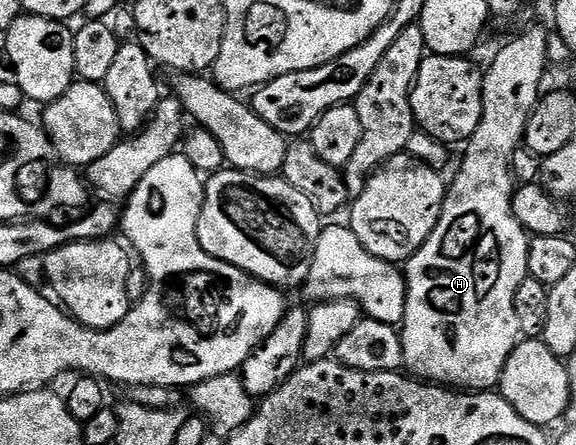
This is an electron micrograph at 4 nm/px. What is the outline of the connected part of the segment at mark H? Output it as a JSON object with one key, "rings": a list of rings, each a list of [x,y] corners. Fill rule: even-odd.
{"rings":[[[529,28],[526,32],[515,37],[510,44],[505,44],[497,52],[497,57],[486,67],[483,72],[483,114],[475,134],[464,145],[465,157],[461,160],[461,173],[448,185],[445,193],[445,205],[441,211],[439,222],[435,226],[433,233],[423,242],[423,246],[404,265],[403,275],[405,286],[409,297],[405,307],[405,319],[403,327],[400,329],[401,341],[403,342],[403,354],[405,355],[404,367],[408,369],[414,377],[425,382],[432,382],[438,386],[448,386],[453,390],[468,390],[470,393],[493,390],[500,385],[501,372],[505,369],[505,363],[511,353],[517,349],[519,341],[522,339],[519,330],[519,318],[515,318],[515,290],[519,290],[519,282],[523,282],[529,275],[527,266],[527,250],[531,239],[530,233],[515,218],[513,213],[513,193],[515,191],[515,177],[513,171],[513,155],[517,148],[522,147],[529,131],[529,119],[533,113],[534,106],[543,95],[541,79],[545,76],[545,67],[550,67],[551,61],[548,54],[548,38],[550,33],[541,28]]]}

